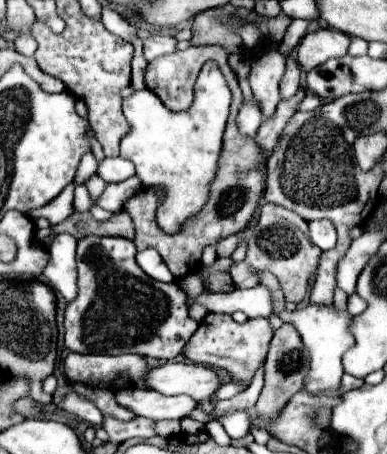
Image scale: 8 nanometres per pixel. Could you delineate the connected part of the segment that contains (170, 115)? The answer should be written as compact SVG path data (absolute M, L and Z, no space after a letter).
M205 62L195 82L195 100L187 110L171 112L151 90L133 92L129 98L123 100L123 114L129 122L129 132L121 140L121 158L131 160L135 164L137 176L141 178L143 186L159 186L163 190L163 198L157 208L157 224L161 226L163 232L167 234L179 232L181 226L191 216L199 214L205 202L209 200L209 186L217 176L217 164L223 150L223 132L229 116L229 106L231 106L231 90L215 62Z

